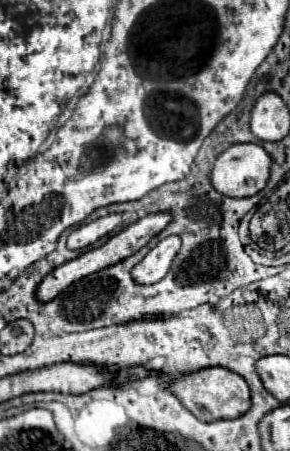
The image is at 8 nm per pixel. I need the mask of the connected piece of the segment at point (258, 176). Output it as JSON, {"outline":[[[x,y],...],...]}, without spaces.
{"outline":[[[239,143],[217,157],[211,183],[227,197],[251,197],[267,185],[269,171],[271,157],[259,143]]]}

